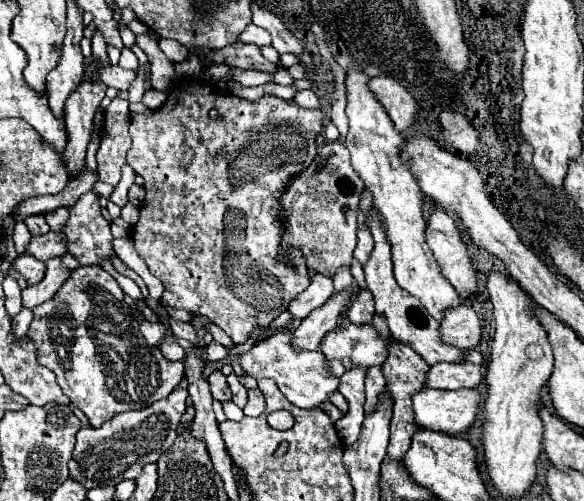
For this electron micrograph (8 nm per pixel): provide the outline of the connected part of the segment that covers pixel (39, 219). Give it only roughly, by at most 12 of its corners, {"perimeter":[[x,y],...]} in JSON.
{"perimeter":[[29,215],[25,225],[33,237],[45,235],[49,225],[43,215]]}

